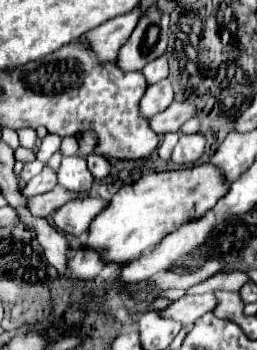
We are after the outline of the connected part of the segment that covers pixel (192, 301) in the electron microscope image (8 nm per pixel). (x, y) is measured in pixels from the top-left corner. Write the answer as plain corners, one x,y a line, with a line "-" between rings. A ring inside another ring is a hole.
213,293
185,295
183,299
175,301
161,313
171,319
177,319
181,325
193,325
201,315
211,313
215,307
217,307
217,297

